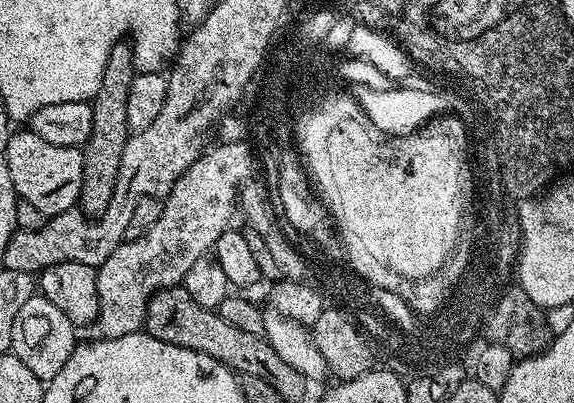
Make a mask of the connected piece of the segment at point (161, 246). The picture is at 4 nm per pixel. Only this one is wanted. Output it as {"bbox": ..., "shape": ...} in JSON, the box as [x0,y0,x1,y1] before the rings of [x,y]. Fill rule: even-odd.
{"bbox":[97,145,254,339],"shape":[[[215,145],[210,146],[204,150],[202,156],[198,157],[193,164],[190,165],[185,175],[178,179],[177,183],[170,189],[167,196],[164,198],[161,216],[156,223],[141,237],[124,240],[117,248],[114,249],[113,254],[109,255],[107,260],[99,265],[97,268],[97,303],[99,304],[99,320],[97,322],[97,329],[100,329],[102,336],[107,339],[122,339],[125,335],[130,333],[140,332],[144,328],[145,320],[147,318],[147,304],[149,299],[156,293],[158,289],[168,289],[174,285],[182,282],[183,276],[189,271],[189,267],[193,267],[193,263],[197,263],[200,258],[206,256],[215,246],[217,239],[223,234],[224,230],[228,228],[233,209],[237,207],[238,194],[243,185],[252,178],[254,171],[248,167],[243,169],[243,165],[247,164],[241,159],[239,165],[235,165],[235,161],[219,161],[219,150]]]}

